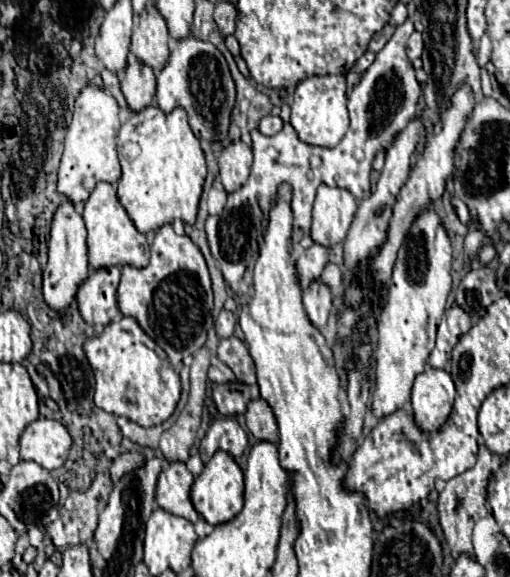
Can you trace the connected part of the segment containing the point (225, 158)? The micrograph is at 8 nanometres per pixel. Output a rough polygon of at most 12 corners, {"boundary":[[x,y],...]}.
{"boundary":[[242,141],[222,151],[220,179],[226,193],[250,177],[252,151]]}

